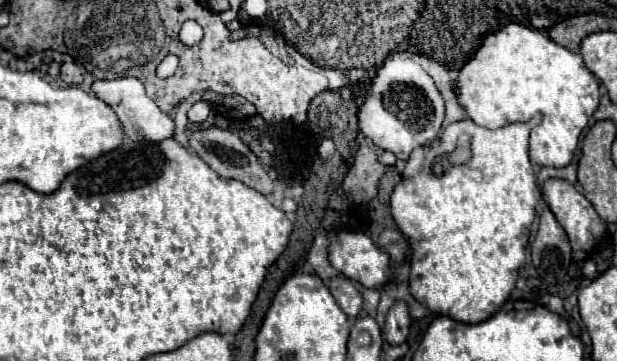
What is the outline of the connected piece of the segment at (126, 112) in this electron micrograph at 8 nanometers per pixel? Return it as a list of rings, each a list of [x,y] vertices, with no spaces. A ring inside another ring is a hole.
[[[116,78],[116,80],[96,80],[92,84],[92,92],[104,100],[120,118],[126,136],[134,142],[162,142],[166,138],[174,136],[176,124],[174,118],[166,112],[162,112],[144,92],[144,86],[136,78]]]

